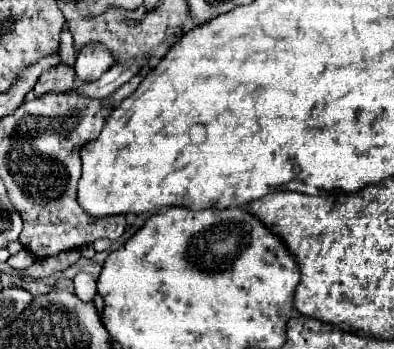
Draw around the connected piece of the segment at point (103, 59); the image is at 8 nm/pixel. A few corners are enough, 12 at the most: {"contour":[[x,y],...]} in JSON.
{"contour":[[104,46],[80,50],[74,72],[94,82],[112,64]]}

